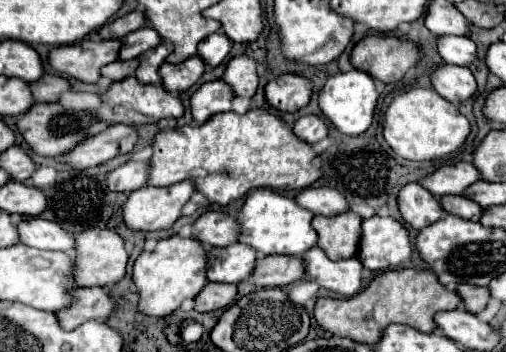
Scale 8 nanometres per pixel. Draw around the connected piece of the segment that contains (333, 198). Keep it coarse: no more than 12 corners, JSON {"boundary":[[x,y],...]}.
{"boundary":[[308,187],[298,205],[314,215],[340,215],[348,199],[332,187]]}

